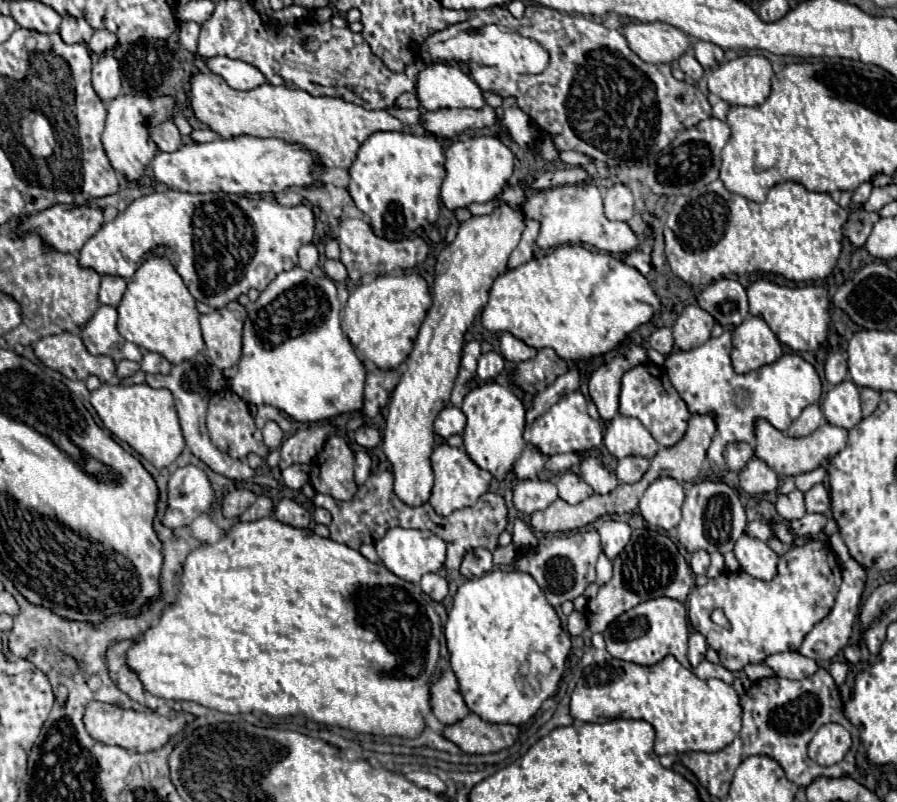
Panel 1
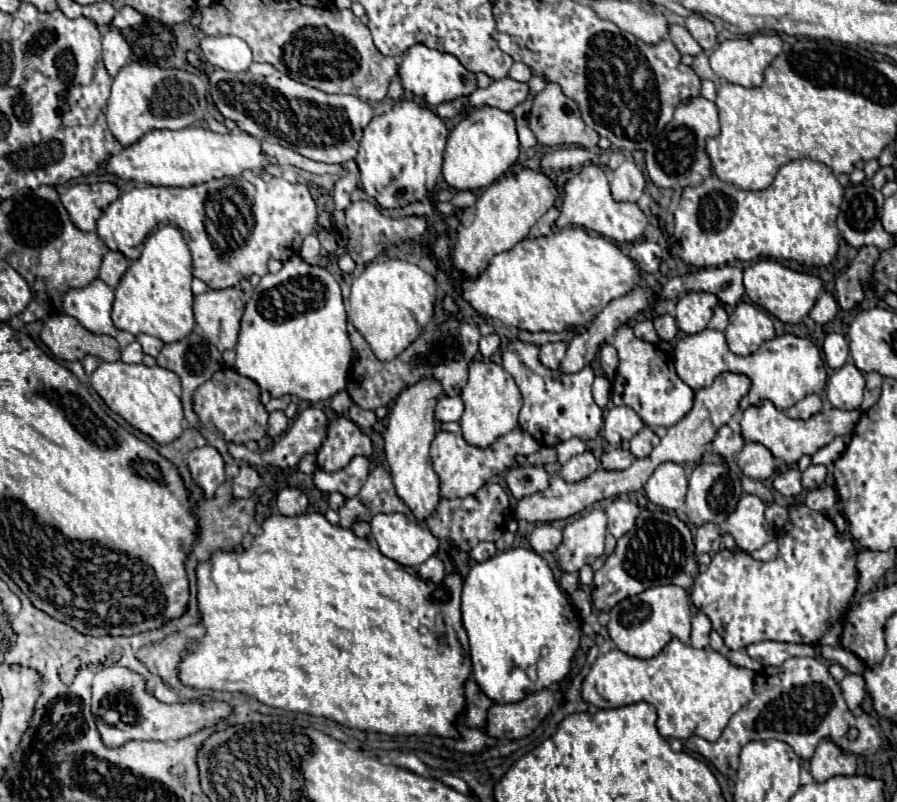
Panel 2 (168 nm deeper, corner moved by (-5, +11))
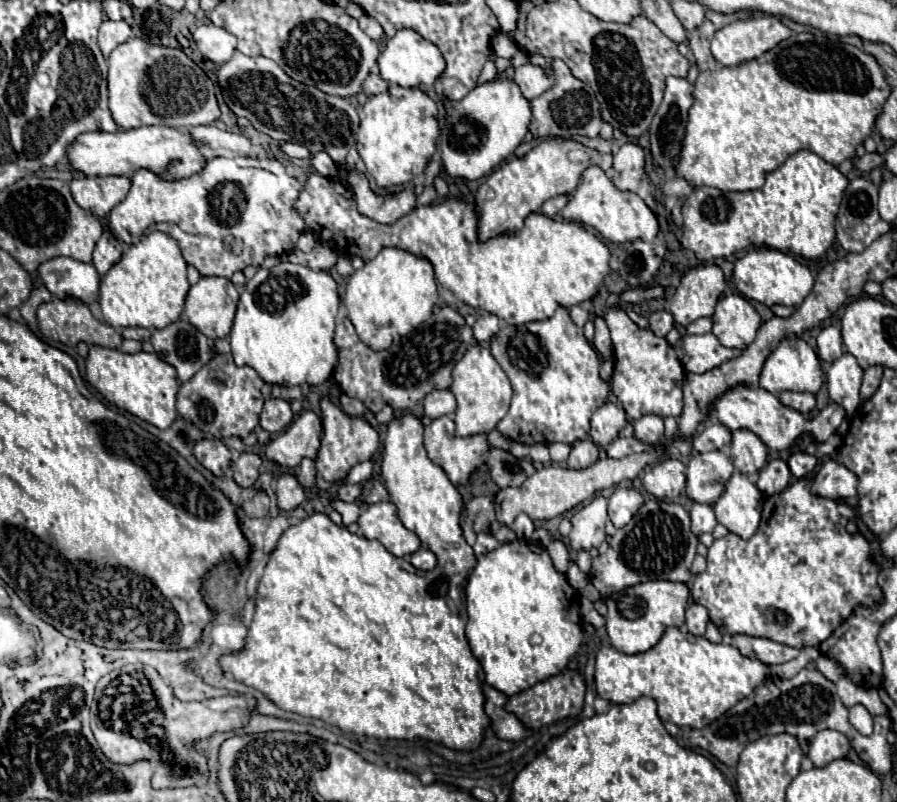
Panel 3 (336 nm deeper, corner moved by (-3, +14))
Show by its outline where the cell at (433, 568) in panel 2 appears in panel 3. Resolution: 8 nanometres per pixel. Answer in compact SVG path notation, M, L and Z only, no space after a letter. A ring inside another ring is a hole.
M422 548L422 550L418 550L418 552L414 552L412 556L410 556L410 562L412 562L412 566L414 568L418 568L418 570L422 570L422 572L428 572L428 570L434 570L436 568L436 558L434 558L434 554L430 552L430 550L426 550L426 548Z

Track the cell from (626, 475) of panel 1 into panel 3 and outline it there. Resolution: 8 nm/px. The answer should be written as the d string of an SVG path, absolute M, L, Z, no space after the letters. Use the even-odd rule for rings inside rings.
M642 416L634 422L634 436L642 444L656 444L664 438L664 422L660 416Z

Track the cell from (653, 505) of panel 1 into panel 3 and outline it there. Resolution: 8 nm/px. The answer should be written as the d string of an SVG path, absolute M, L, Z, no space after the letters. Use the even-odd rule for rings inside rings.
M666 458L646 470L642 484L658 500L676 500L686 486L686 466L680 460Z

